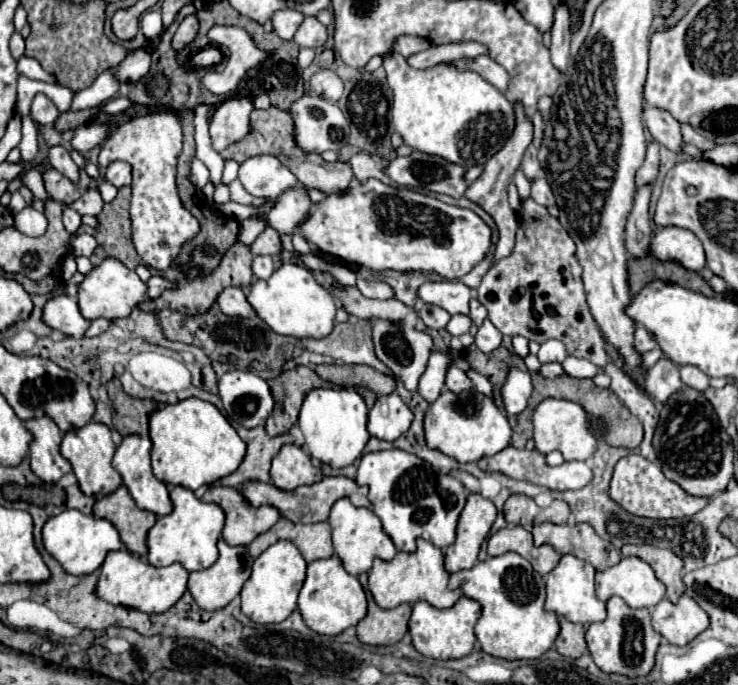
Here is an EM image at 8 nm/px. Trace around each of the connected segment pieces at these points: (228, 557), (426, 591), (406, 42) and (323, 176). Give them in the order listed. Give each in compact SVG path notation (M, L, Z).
M224 539L218 541L218 551L220 551L220 557L212 567L208 567L204 571L194 571L194 573L190 573L190 579L188 579L188 591L192 593L194 601L202 609L208 609L208 611L224 609L234 597L240 595L242 585L248 581L248 577L252 573L252 563L254 563L254 559L250 557L246 547L232 547Z
M418 539L418 549L414 553L396 553L392 561L376 559L374 567L368 573L368 589L374 597L374 601L382 609L392 609L402 603L414 605L418 601L426 601L434 607L446 609L446 607L456 605L456 601L462 597L460 589L456 589L456 591L448 589L448 579L450 579L450 575L444 569L442 549L438 549L430 541Z
M404 35L404 37L398 37L398 39L394 41L392 51L394 51L394 53L400 53L400 55L404 55L404 57L408 57L408 55L418 53L418 51L424 51L424 49L428 49L428 47L430 47L430 43L428 43L426 39L422 39L422 37L408 37L408 35Z
M270 107L266 111L254 109L252 115L250 115L250 125L252 125L252 129L250 129L248 137L232 143L230 147L226 147L220 153L224 159L234 159L234 161L242 163L242 161L246 161L248 157L254 157L254 155L274 155L296 175L296 179L302 185L322 189L324 193L346 191L348 183L352 181L350 165L348 163L326 163L316 153L304 153L304 149L300 149L296 145L296 139L294 139L294 133L292 133L292 117L290 117L288 111L280 111L280 109L274 109L274 107Z

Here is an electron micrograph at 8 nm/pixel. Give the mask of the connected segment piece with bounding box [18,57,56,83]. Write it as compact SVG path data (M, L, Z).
M20 57L18 59L18 71L30 79L38 79L38 81L46 81L46 83L54 83L56 77L52 77L48 71L44 71L40 67L40 63L36 59L30 57Z

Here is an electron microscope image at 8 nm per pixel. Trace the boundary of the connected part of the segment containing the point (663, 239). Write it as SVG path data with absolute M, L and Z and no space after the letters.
M662 227L652 237L652 253L658 261L676 261L690 271L702 271L706 265L700 239L680 227Z

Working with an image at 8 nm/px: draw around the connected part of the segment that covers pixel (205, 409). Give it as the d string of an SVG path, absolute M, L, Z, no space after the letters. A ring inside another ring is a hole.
M196 397L154 411L150 415L150 439L154 475L166 485L180 485L192 491L234 473L244 459L244 441L240 441L236 429L216 405Z

